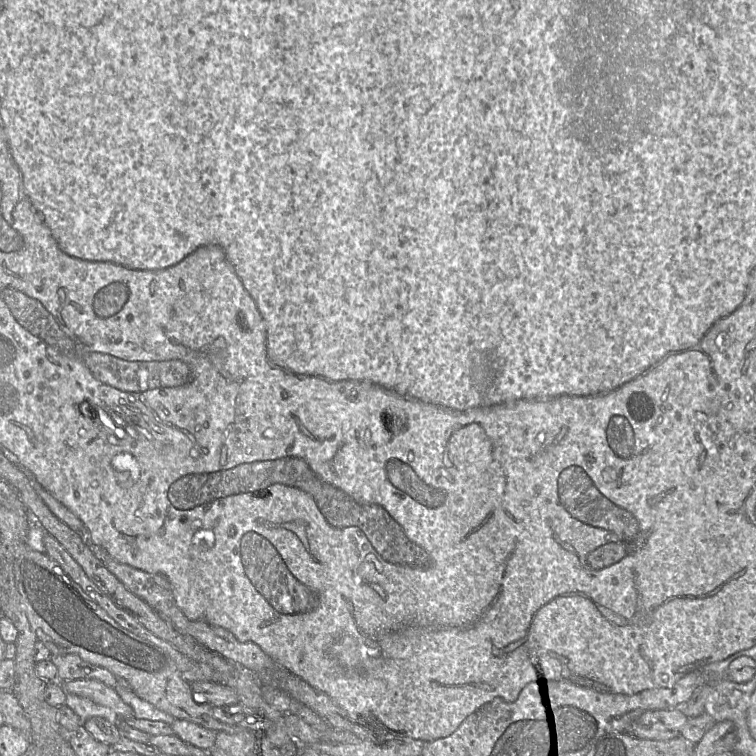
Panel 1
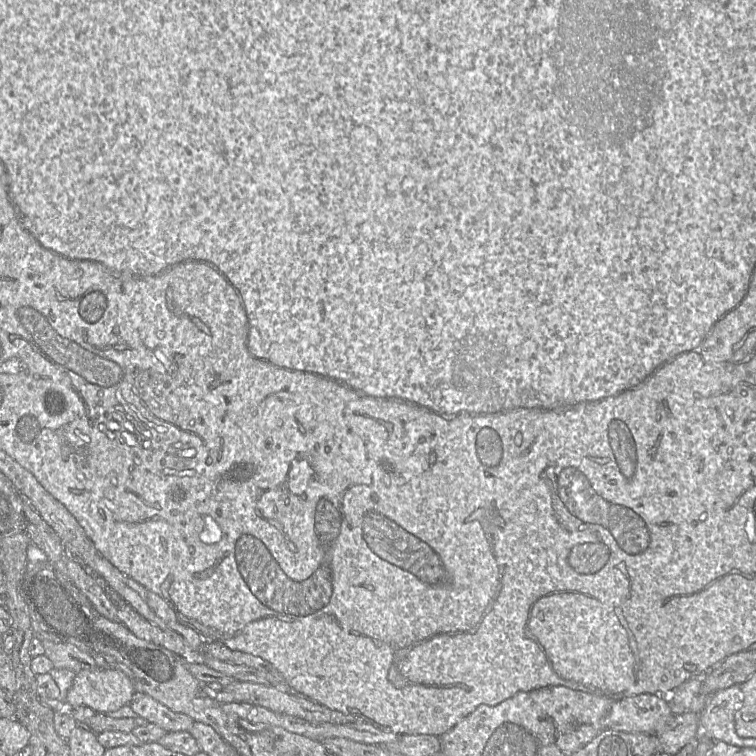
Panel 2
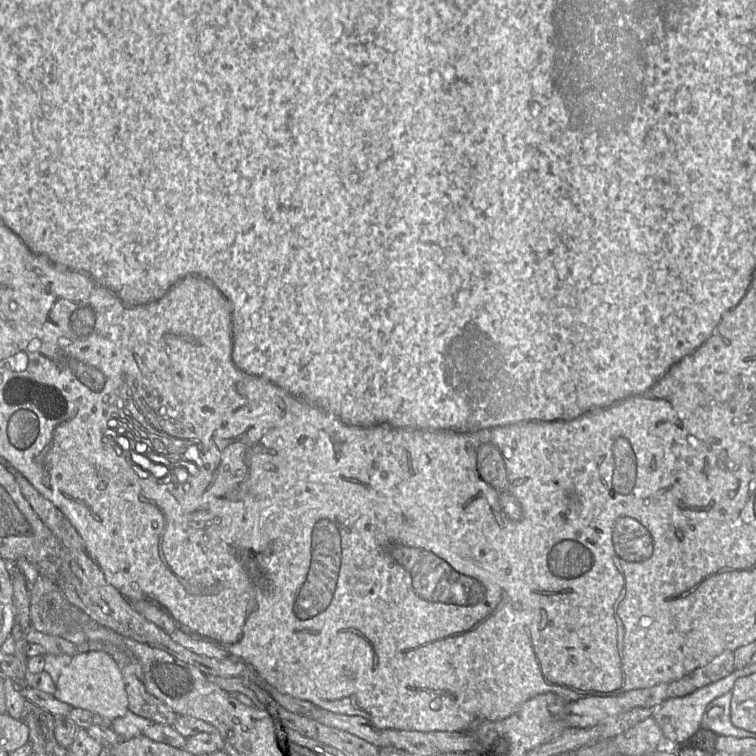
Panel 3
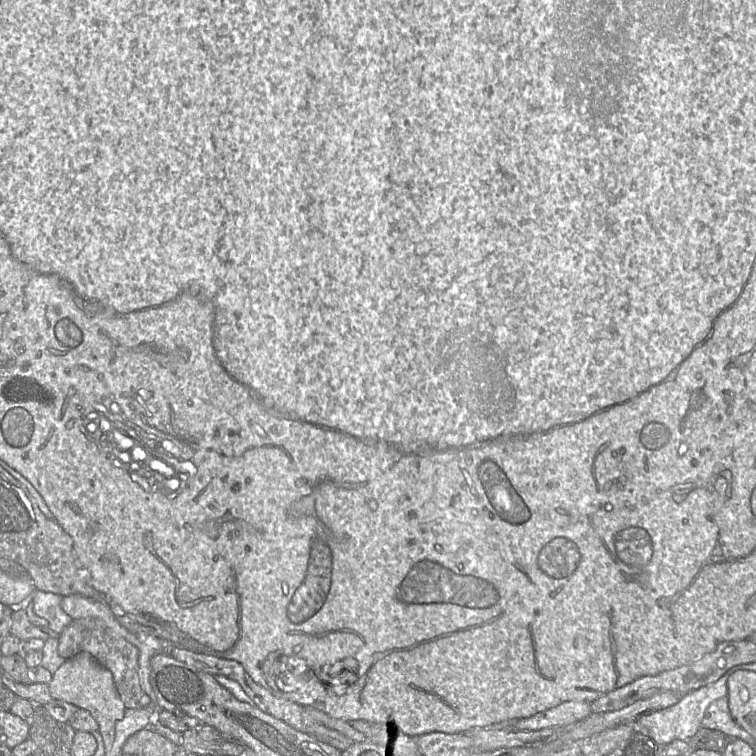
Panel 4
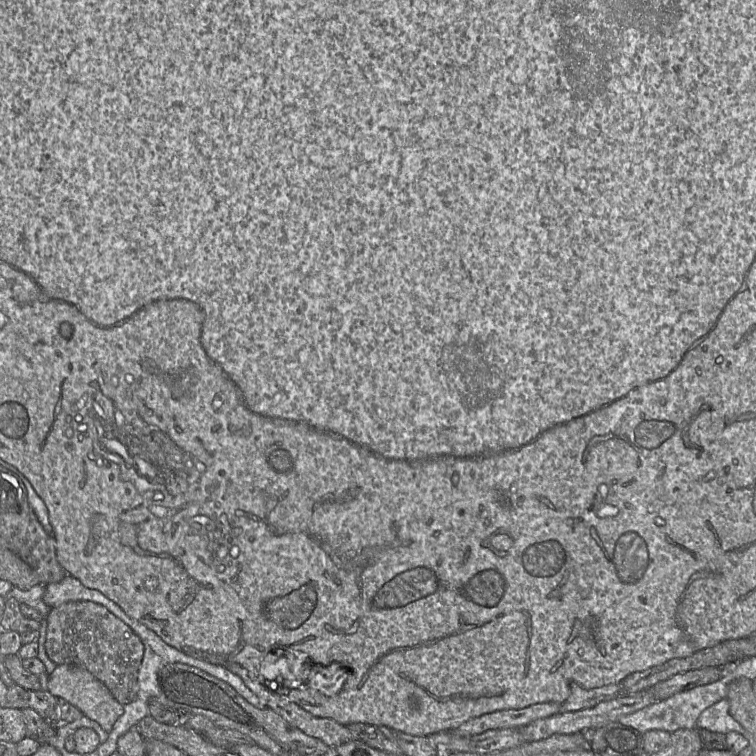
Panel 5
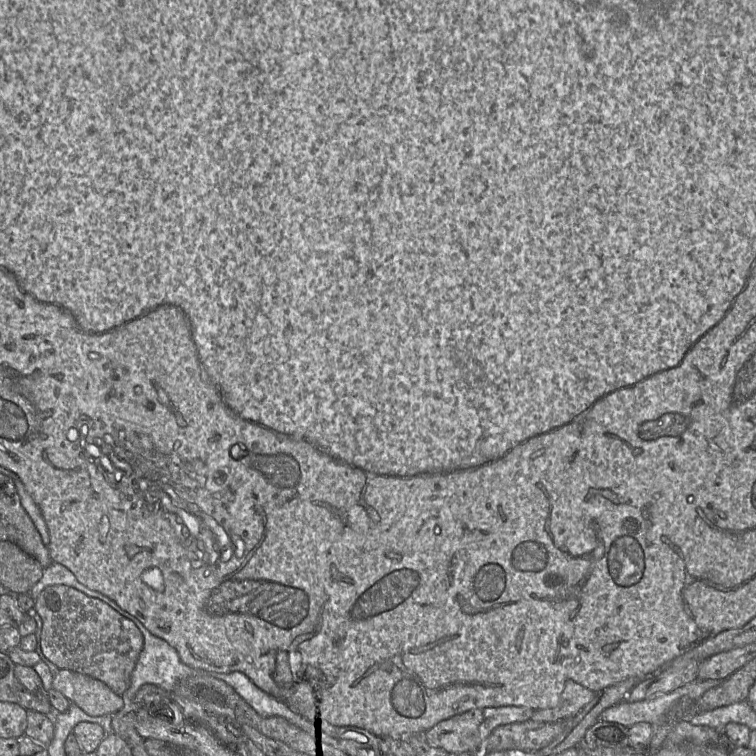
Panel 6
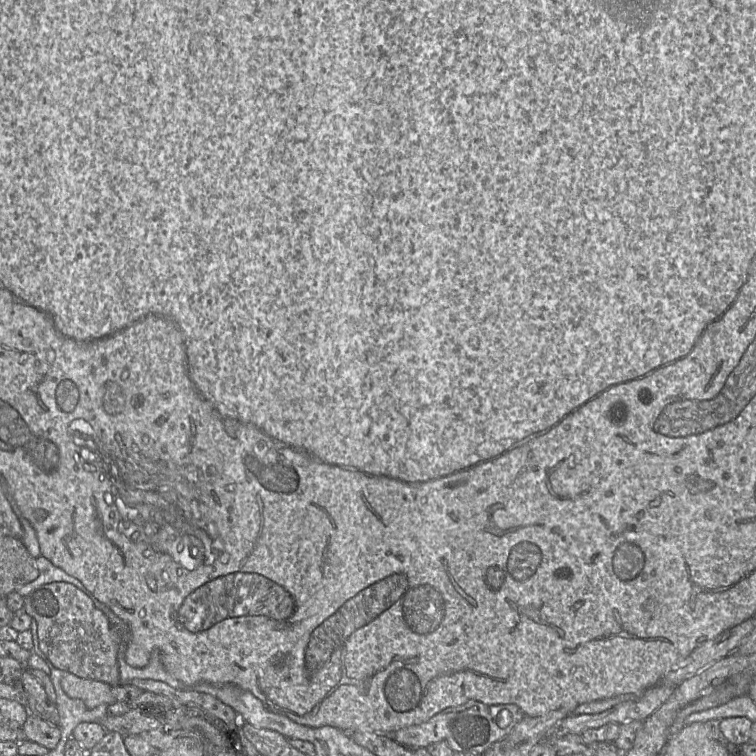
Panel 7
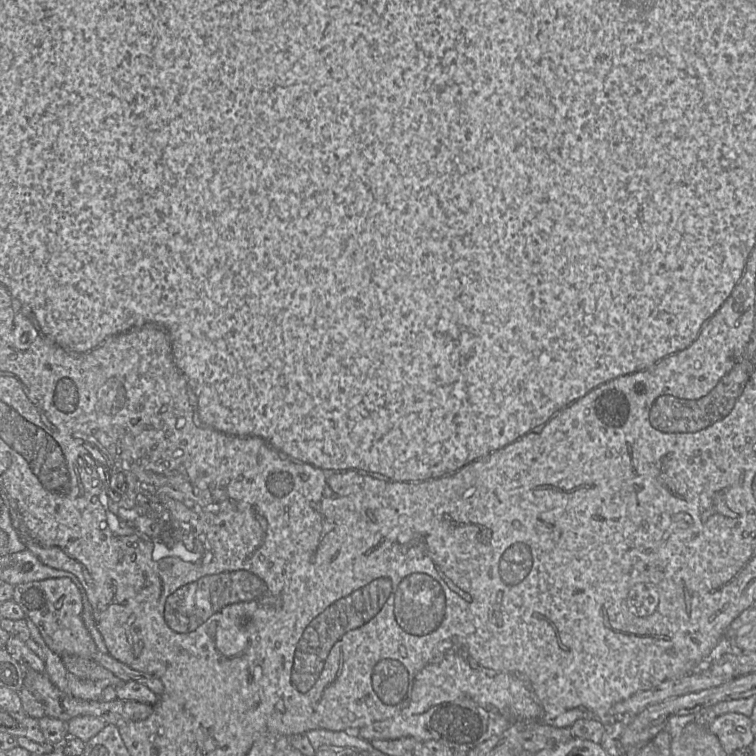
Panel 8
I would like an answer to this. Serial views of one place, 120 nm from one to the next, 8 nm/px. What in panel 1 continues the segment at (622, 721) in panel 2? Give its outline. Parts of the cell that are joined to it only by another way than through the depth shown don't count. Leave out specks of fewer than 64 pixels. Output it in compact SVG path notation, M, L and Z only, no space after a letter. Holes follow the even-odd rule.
M679 708L646 711L633 723L629 734L649 740L671 740L680 736L687 720Z

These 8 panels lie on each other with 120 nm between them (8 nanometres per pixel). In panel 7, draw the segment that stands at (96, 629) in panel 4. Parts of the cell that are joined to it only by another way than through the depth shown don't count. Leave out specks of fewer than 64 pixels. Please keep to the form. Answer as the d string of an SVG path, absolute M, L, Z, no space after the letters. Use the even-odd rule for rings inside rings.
M51 582L43 584L24 597L24 611L36 620L38 639L42 652L52 664L82 678L105 682L110 686L119 684L117 662L119 633L114 632L106 615L95 607L92 599L73 584Z

